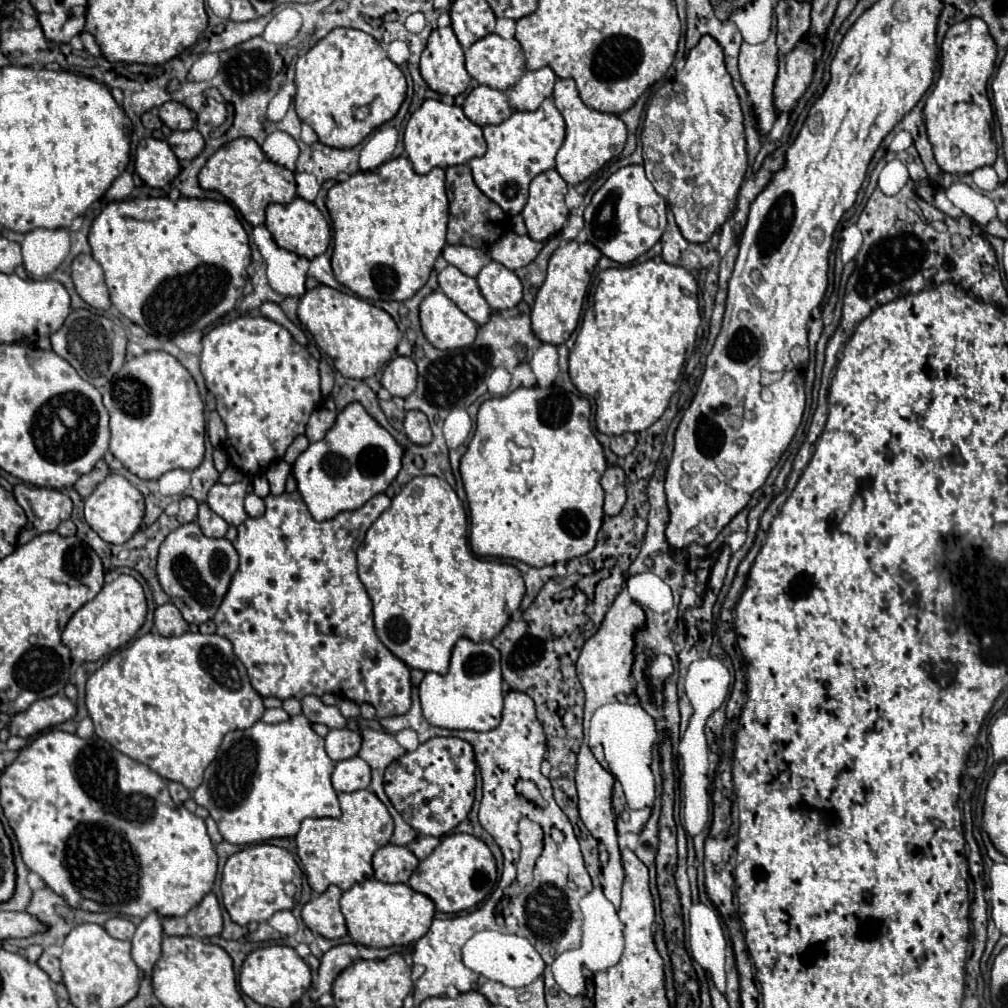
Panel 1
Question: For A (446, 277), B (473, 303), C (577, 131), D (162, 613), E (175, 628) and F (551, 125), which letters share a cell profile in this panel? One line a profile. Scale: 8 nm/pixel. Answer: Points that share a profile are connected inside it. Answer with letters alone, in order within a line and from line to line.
A B
C
D E
F

